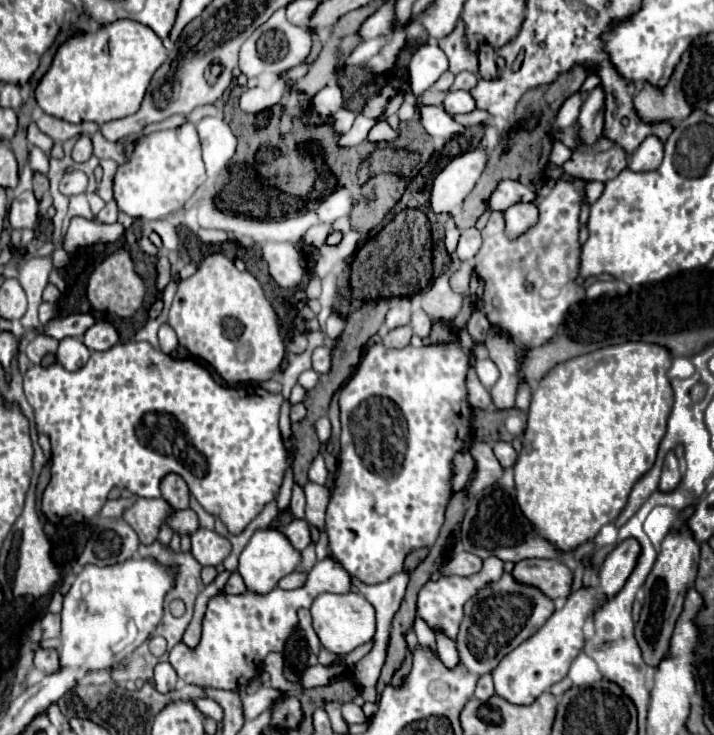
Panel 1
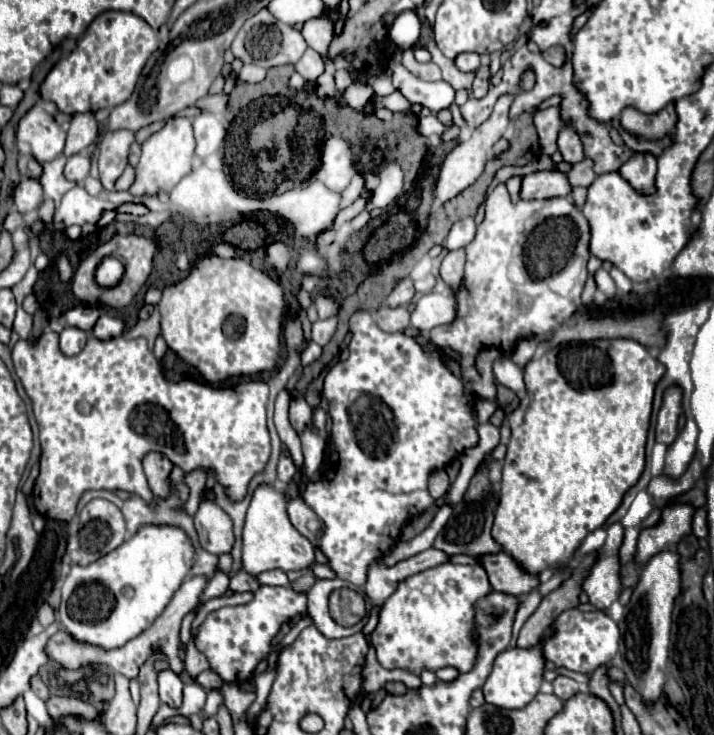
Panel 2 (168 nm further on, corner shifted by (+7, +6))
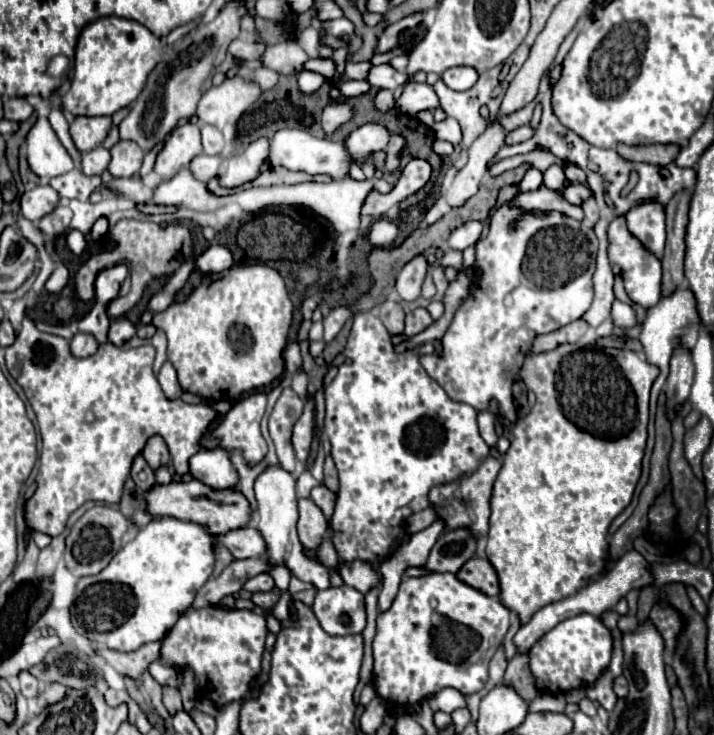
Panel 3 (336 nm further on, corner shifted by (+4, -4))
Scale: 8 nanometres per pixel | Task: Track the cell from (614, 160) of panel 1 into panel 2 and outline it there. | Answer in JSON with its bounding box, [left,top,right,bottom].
[569,160,595,188]

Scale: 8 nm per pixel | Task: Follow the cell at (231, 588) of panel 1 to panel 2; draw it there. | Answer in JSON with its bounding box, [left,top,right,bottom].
[229,570,259,592]

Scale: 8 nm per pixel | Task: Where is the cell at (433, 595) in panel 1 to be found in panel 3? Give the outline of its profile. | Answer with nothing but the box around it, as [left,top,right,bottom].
[372,574,510,708]

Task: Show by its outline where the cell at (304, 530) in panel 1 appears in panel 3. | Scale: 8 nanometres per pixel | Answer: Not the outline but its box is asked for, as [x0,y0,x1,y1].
[298,500,328,548]

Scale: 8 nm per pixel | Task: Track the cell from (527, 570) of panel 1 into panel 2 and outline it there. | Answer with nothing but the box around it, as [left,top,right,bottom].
[481,552,539,596]

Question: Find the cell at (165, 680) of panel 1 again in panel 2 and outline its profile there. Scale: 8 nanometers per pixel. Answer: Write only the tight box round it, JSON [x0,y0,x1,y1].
[159,668,183,708]

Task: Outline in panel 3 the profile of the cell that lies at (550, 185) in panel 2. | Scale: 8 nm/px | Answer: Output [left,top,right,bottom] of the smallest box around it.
[562,184,592,206]

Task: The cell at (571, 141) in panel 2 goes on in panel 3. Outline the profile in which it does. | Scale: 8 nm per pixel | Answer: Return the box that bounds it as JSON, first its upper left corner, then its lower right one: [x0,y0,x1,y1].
[564,164,586,184]

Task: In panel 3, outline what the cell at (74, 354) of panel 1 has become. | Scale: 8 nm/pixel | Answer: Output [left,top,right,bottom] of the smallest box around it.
[70,332,98,358]

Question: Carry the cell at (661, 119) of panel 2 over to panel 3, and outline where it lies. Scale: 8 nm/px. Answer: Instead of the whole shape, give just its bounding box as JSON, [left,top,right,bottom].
[614,144,680,166]

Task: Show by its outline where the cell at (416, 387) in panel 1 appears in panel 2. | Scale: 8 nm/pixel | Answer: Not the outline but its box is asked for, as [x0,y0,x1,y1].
[303,312,477,588]

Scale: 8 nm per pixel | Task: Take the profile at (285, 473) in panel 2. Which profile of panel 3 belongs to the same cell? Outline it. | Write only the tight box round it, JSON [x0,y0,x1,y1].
[268,388,304,472]

